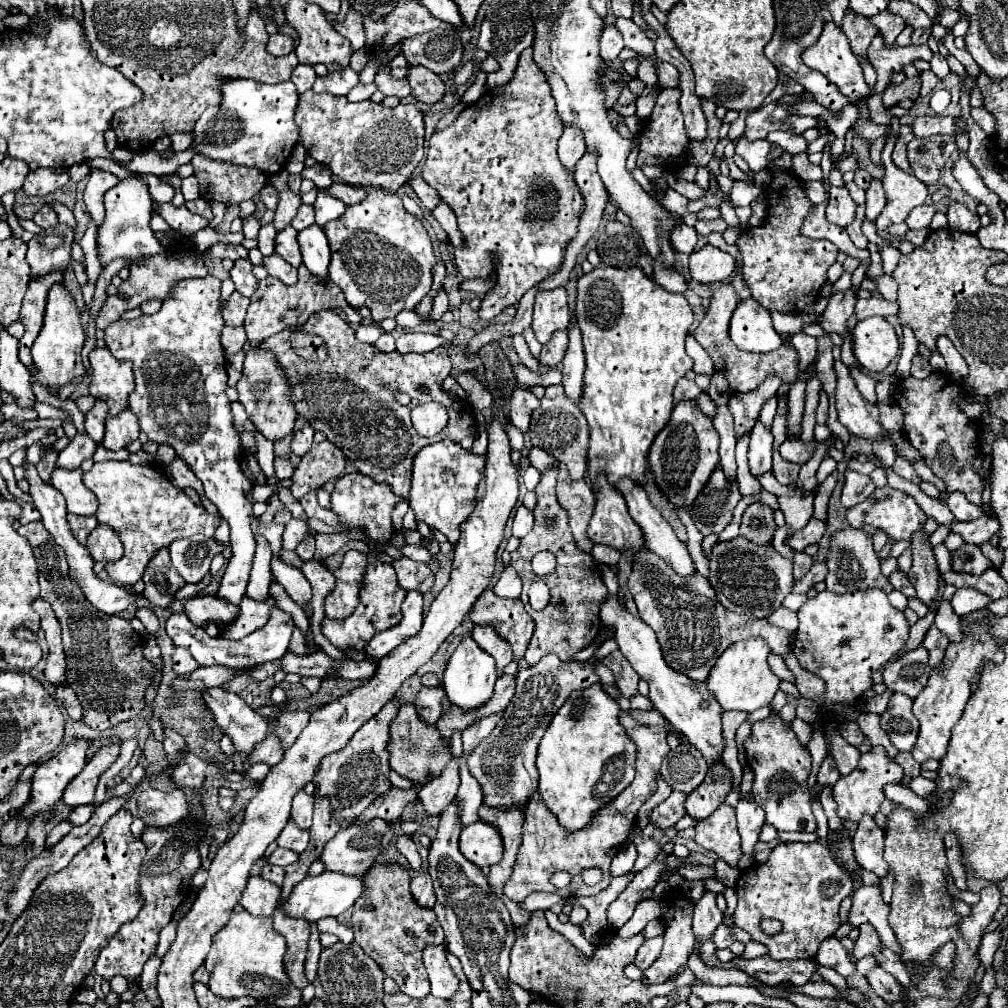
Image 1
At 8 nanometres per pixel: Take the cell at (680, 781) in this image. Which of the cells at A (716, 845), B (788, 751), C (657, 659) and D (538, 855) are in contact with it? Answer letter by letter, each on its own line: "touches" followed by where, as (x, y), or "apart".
A: apart
B: apart
C: touches (700, 752)
D: touches (662, 762)

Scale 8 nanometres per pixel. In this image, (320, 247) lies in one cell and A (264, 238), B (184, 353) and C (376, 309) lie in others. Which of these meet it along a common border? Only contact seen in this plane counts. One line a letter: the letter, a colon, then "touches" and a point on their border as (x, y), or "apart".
A: apart
B: apart
C: touches (329, 250)

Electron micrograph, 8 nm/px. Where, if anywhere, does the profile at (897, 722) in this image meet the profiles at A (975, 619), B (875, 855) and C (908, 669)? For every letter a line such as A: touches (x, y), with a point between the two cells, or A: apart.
A: touches (918, 722)
B: apart
C: touches (904, 694)

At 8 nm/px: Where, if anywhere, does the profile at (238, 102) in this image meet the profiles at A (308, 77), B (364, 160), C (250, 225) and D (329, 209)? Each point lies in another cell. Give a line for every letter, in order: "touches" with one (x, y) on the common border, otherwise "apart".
A: touches (294, 86)
B: touches (294, 117)
C: apart
D: apart

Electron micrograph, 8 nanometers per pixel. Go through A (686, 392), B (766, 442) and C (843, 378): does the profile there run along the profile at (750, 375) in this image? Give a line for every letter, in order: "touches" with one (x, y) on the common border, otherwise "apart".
A: apart
B: apart
C: apart

